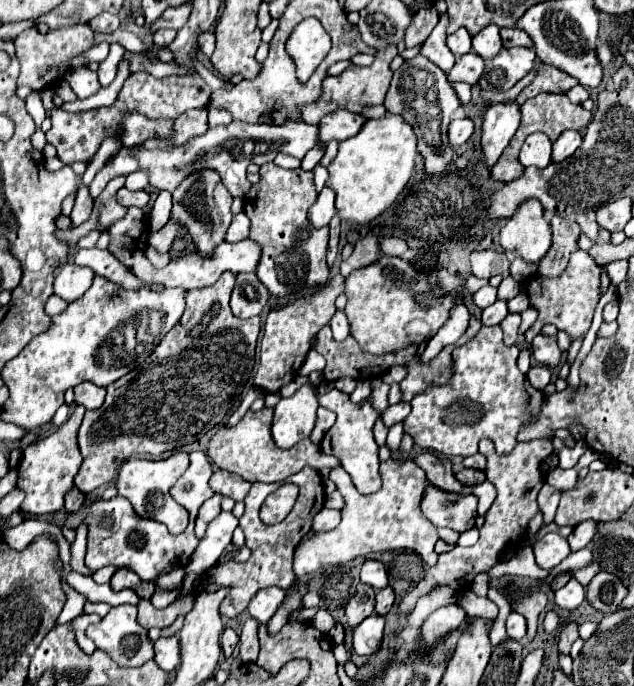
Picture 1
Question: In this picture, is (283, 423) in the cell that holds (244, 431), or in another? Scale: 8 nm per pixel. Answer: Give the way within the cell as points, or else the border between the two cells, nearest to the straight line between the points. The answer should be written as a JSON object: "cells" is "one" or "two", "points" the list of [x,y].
{"cells":"two","points":[[273,408],[271,434],[278,447],[281,447],[282,449],[289,449],[295,447],[296,443],[299,443],[301,440],[309,438]]}

